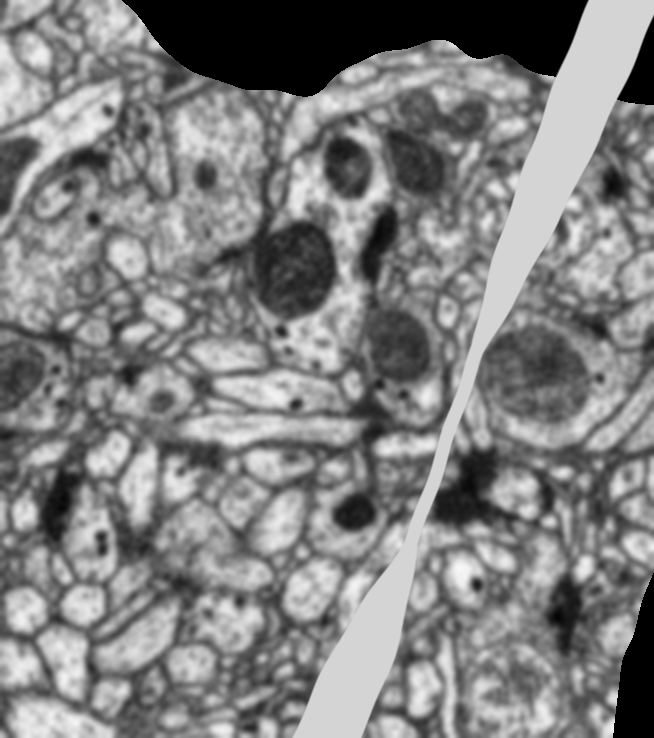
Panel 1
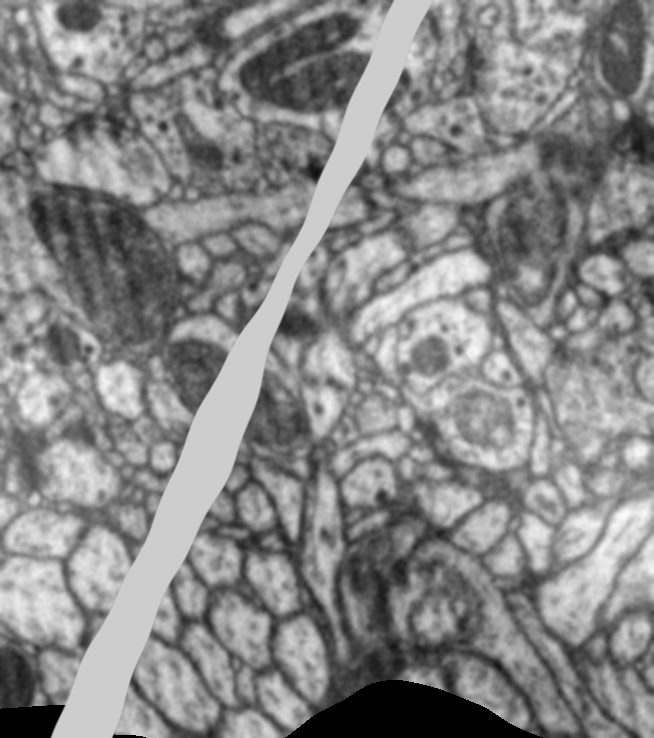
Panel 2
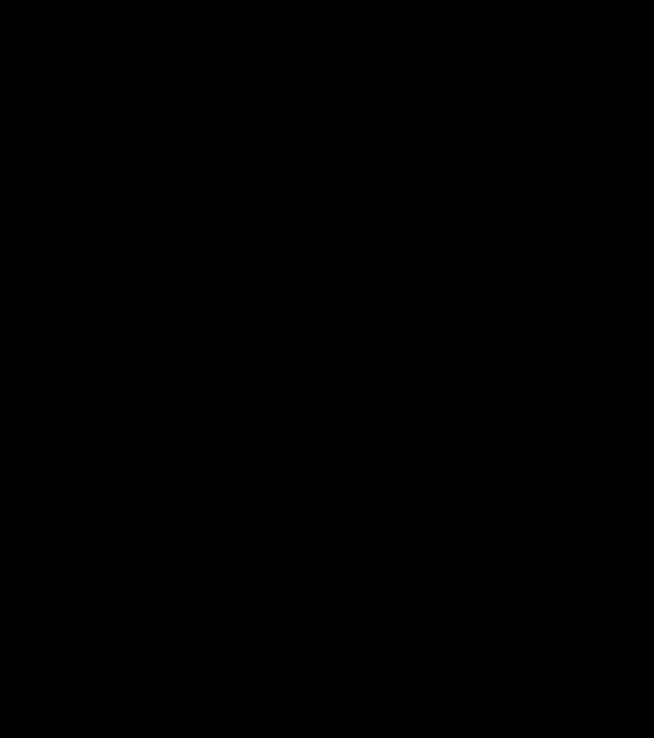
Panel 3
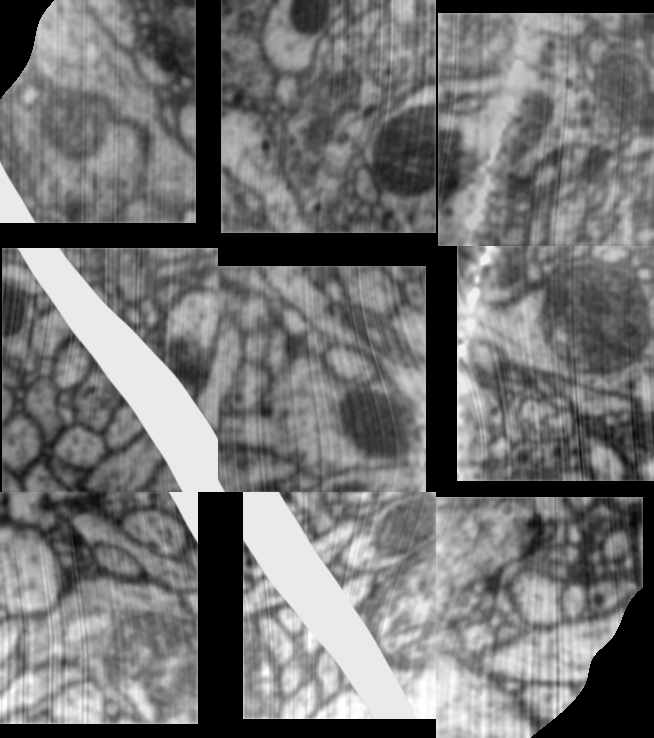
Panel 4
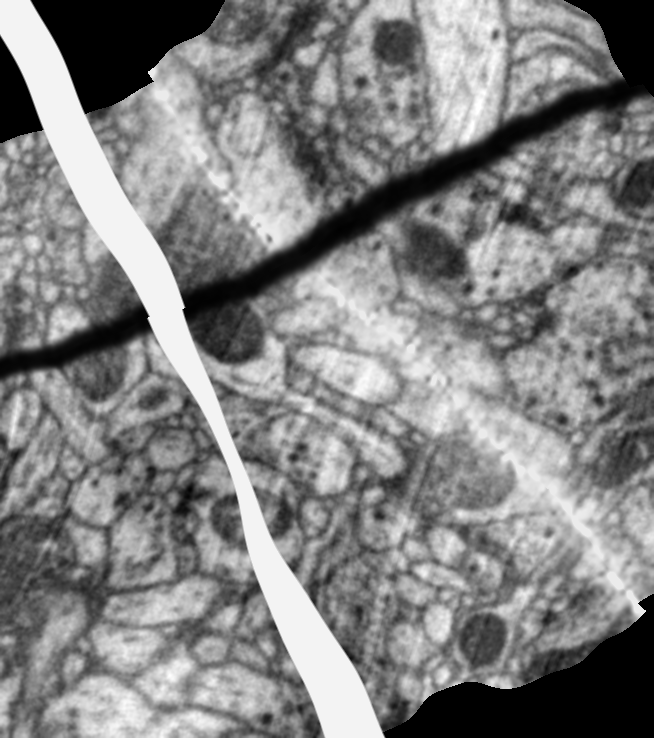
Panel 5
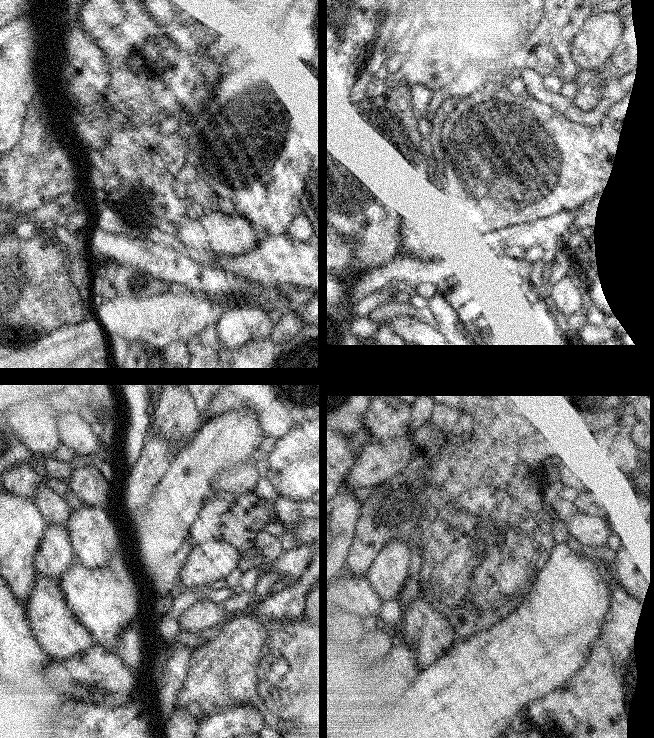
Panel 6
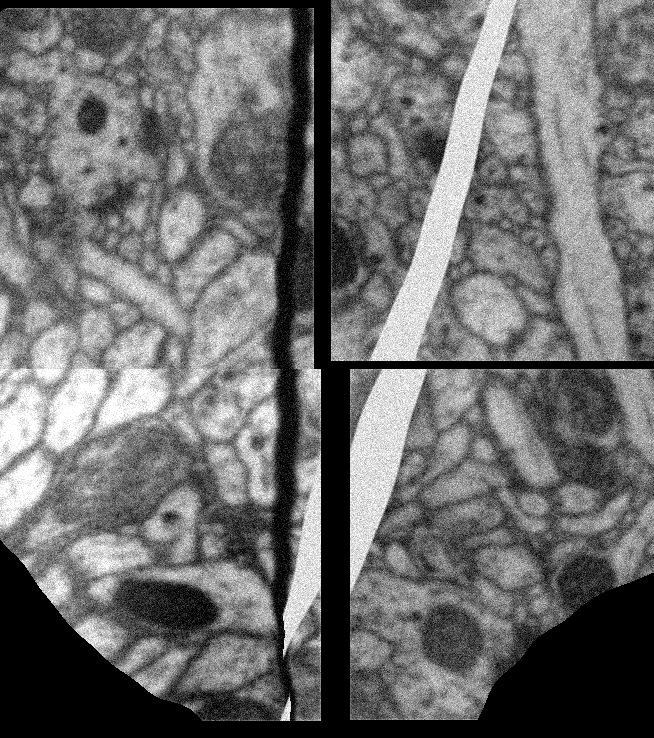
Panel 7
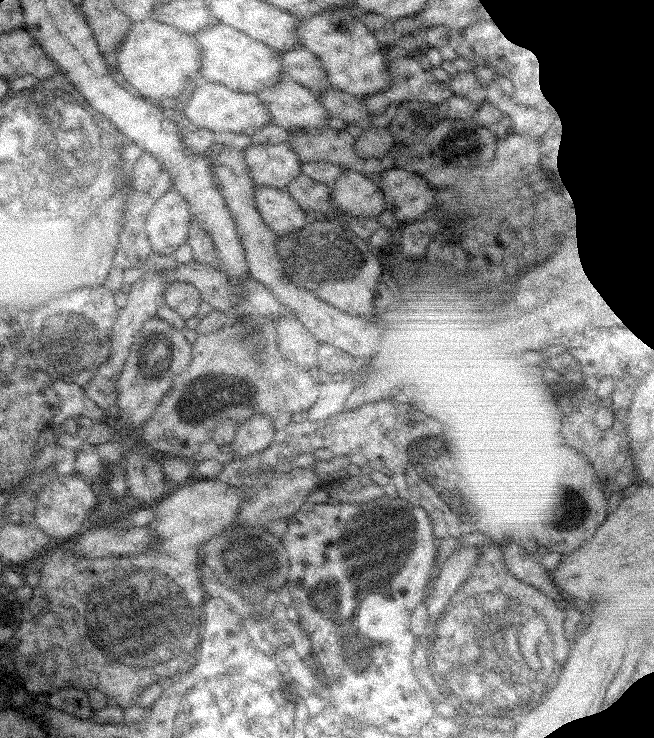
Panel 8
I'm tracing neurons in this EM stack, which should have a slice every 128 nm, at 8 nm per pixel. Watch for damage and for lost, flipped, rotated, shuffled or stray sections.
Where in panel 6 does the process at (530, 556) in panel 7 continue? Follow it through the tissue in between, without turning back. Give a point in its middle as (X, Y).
(612, 449)

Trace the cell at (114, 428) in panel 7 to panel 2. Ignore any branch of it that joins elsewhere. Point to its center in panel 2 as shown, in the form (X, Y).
(288, 491)

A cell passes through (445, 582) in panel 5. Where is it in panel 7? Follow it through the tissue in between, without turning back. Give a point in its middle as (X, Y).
(608, 517)

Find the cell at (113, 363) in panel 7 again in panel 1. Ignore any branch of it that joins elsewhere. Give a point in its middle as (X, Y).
(85, 605)

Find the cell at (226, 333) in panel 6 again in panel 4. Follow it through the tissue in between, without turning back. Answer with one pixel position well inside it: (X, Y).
(349, 365)

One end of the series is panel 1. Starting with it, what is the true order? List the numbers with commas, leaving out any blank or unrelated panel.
1, 6, 4, 8, 2, 5, 7

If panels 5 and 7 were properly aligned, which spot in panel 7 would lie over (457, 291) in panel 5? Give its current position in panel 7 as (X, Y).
(577, 217)

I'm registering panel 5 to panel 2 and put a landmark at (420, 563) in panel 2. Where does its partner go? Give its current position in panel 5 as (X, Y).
(63, 587)

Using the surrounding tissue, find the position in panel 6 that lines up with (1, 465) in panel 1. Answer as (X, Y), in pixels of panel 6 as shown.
(24, 358)

